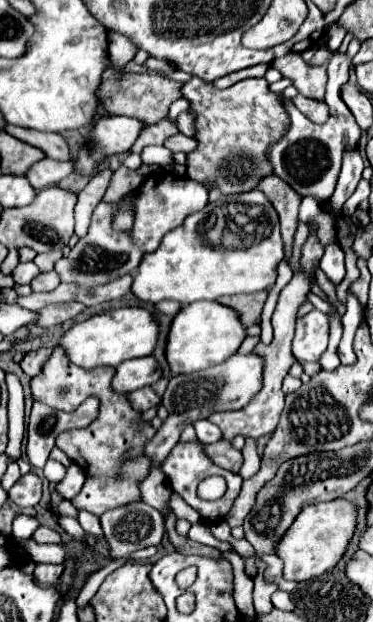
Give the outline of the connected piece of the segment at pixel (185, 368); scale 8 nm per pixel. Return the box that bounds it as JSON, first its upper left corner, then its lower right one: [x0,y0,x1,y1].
[167,301,247,375]

